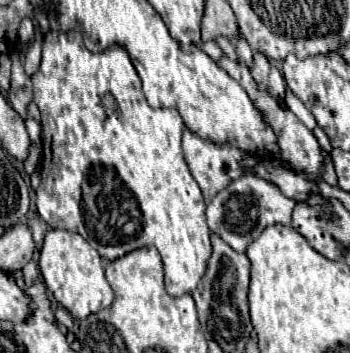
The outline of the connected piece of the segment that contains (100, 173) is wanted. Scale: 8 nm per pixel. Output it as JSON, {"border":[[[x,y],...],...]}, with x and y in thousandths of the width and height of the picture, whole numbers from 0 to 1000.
{"border":[[[140,91],[123,113],[123,142],[117,142],[117,193],[106,210],[89,215],[94,227],[94,289],[111,300],[117,317],[117,391],[123,408],[123,465],[117,465],[117,527],[106,538],[106,595],[117,618],[146,640],[146,646],[180,646],[231,663],[249,691],[260,691],[294,731],[329,737],[374,708],[391,708],[403,697],[443,697],[460,720],[466,737],[466,765],[477,788],[471,822],[489,839],[517,839],[534,827],[551,827],[563,816],[569,793],[586,776],[591,737],[603,725],[603,686],[597,686],[597,646],[586,623],[586,572],[574,555],[574,538],[563,516],[551,510],[517,431],[517,374],[523,374],[523,340],[500,306],[431,306],[414,283],[414,266],[403,255],[403,227],[391,215],[391,198],[380,193],[369,153],[346,130],[323,130],[300,147],[266,153],[237,130],[231,96],[226,91]]]}

